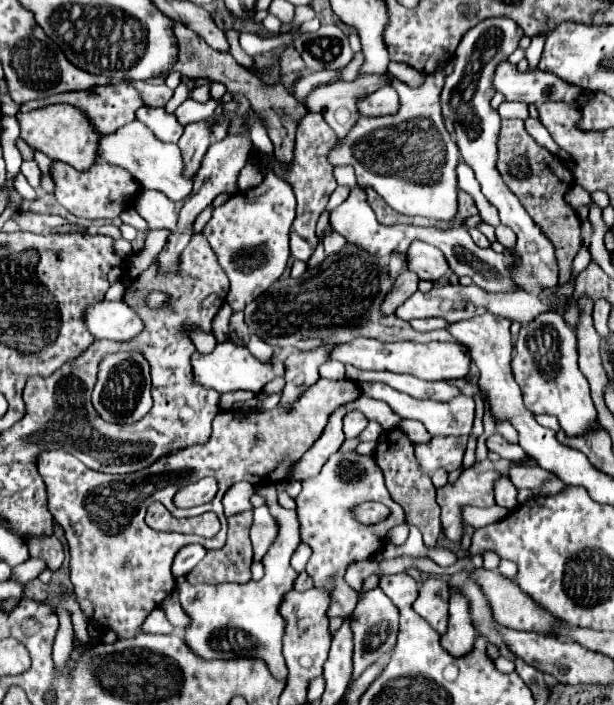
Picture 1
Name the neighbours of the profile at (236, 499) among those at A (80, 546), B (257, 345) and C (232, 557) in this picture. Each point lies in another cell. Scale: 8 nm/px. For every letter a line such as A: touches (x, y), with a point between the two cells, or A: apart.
A: touches (225, 494)
B: apart
C: touches (240, 513)

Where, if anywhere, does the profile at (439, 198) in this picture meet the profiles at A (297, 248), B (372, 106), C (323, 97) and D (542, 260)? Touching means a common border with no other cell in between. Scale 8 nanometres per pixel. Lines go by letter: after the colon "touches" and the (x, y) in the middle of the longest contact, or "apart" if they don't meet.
A: touches (330, 151)
B: touches (389, 114)
C: touches (350, 129)
D: touches (440, 97)

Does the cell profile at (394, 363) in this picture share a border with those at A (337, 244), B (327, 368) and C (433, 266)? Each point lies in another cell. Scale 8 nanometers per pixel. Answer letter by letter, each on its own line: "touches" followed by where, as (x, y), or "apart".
A: apart
B: touches (336, 360)
C: apart

